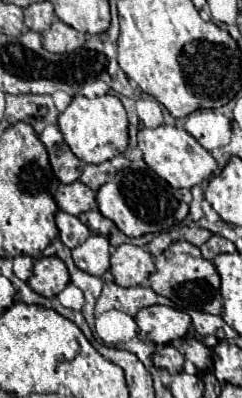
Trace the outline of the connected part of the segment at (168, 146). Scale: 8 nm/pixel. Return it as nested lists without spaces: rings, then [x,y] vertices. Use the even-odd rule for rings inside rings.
[[[161,125],[155,129],[139,129],[137,139],[139,139],[139,149],[143,151],[145,163],[161,179],[165,179],[173,189],[181,189],[181,187],[191,189],[203,183],[205,179],[209,179],[213,171],[217,169],[217,161],[213,159],[213,155],[207,149],[203,149],[195,141],[195,137],[191,137],[185,129],[179,129],[173,125]]]

